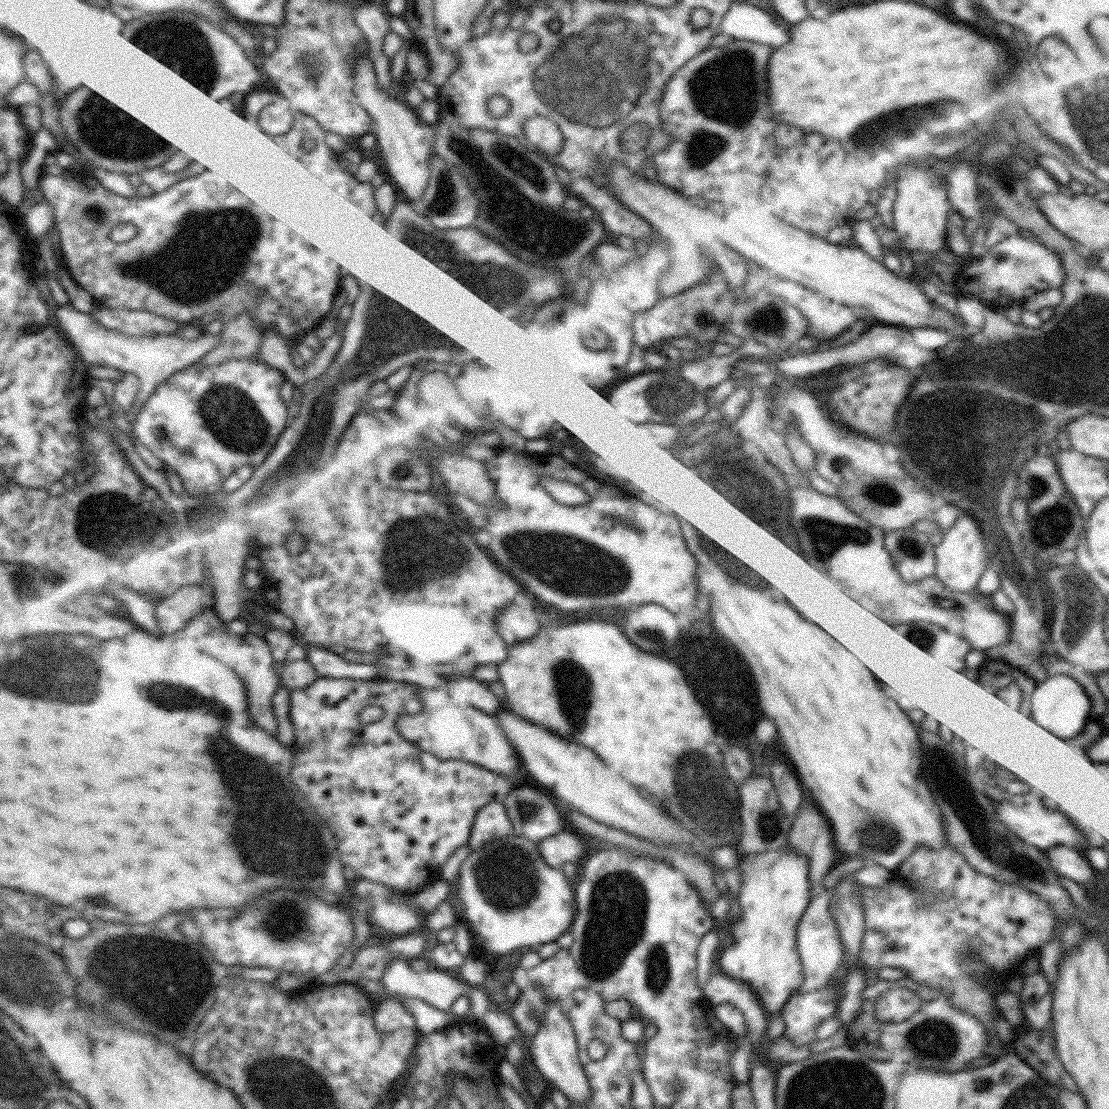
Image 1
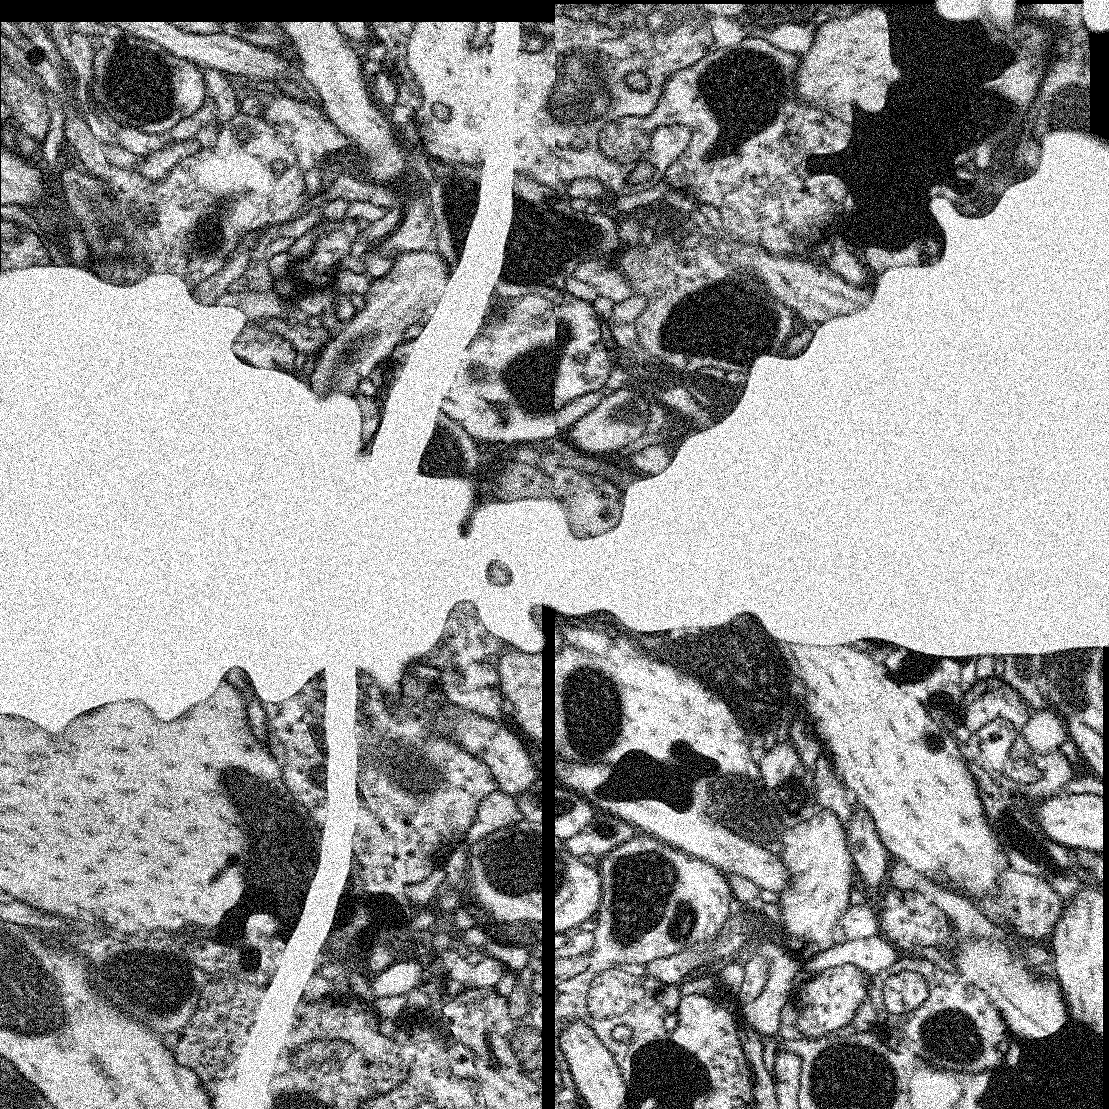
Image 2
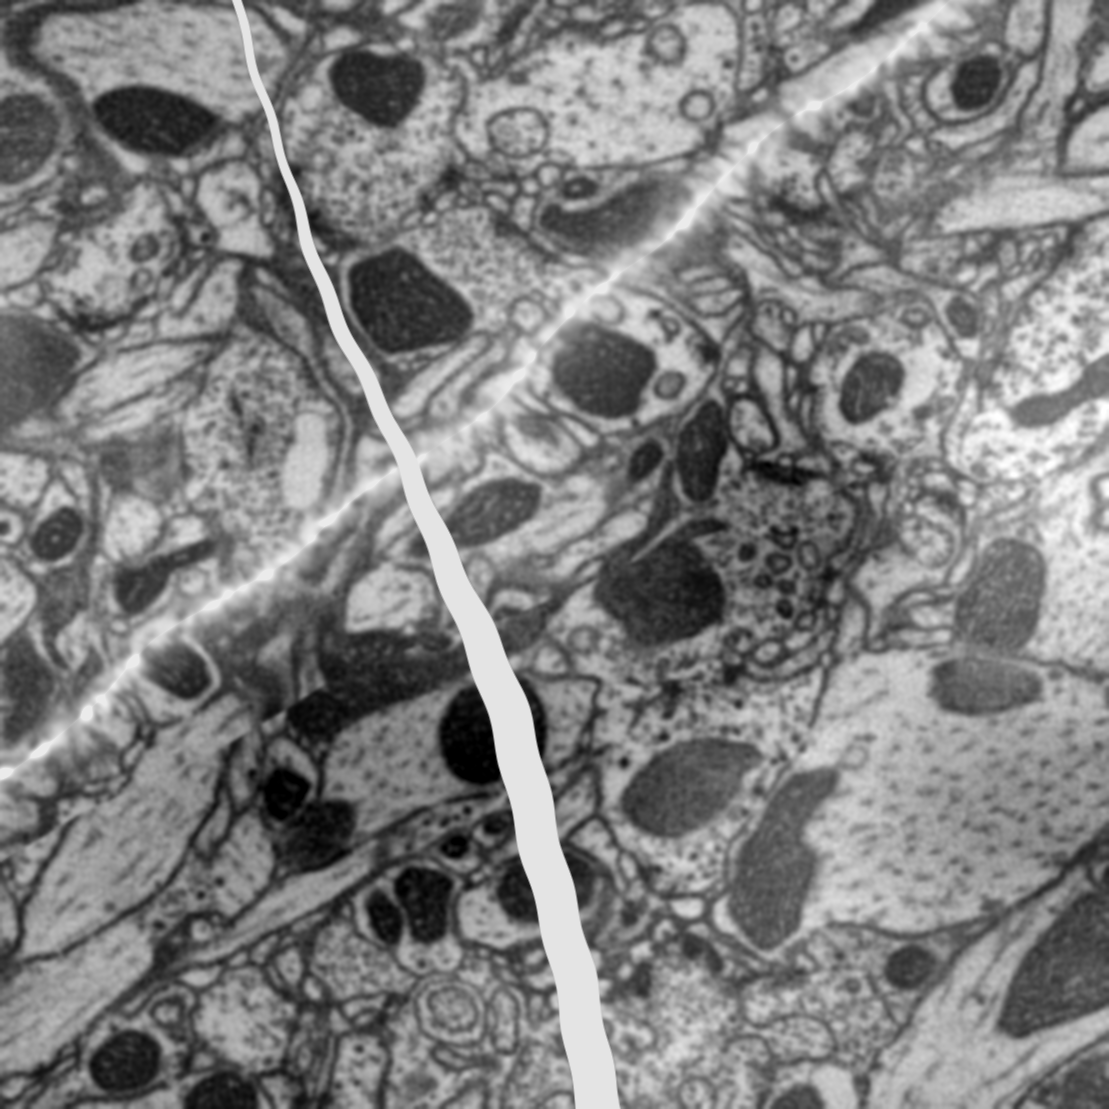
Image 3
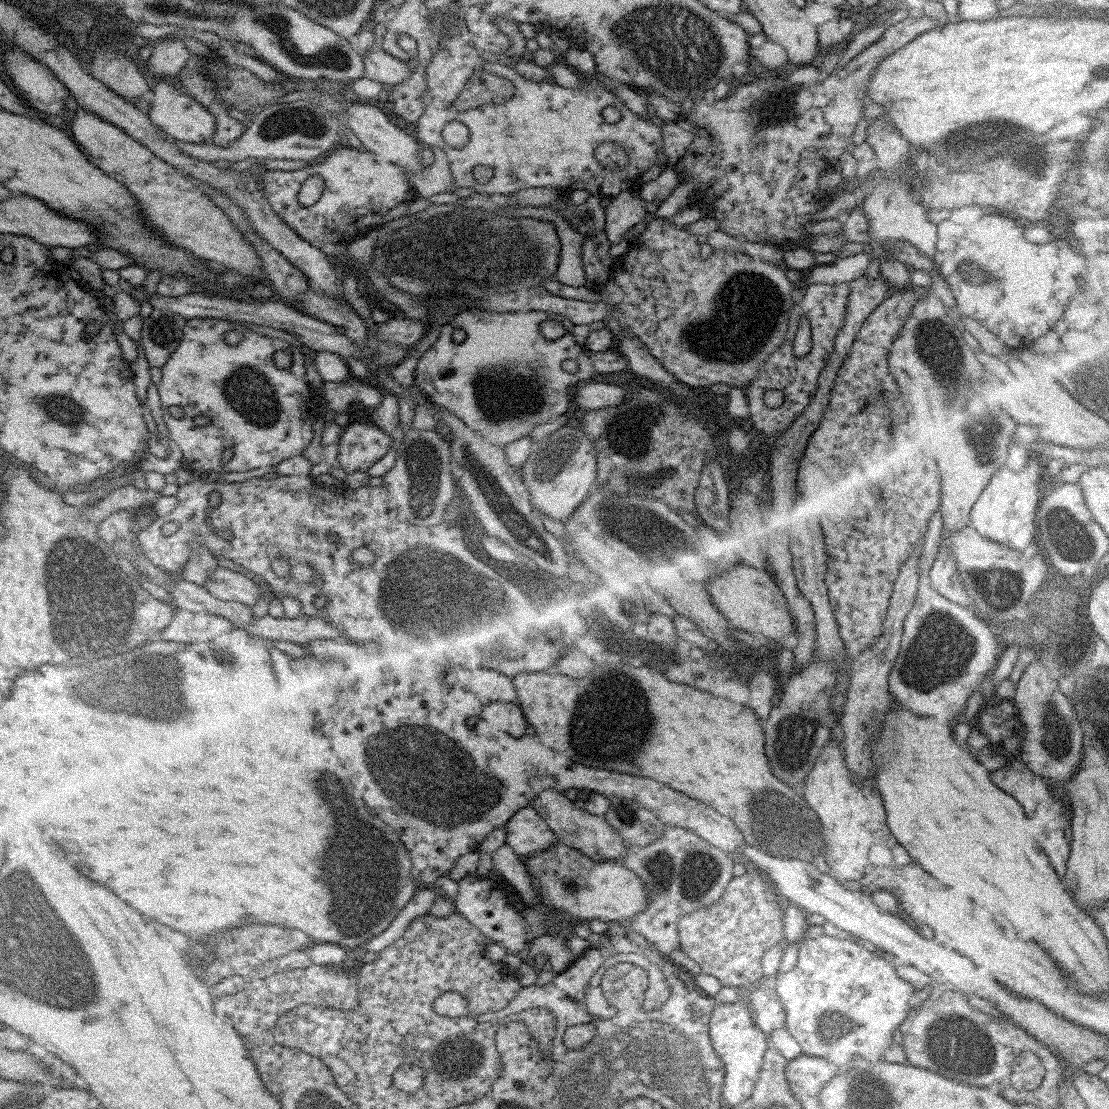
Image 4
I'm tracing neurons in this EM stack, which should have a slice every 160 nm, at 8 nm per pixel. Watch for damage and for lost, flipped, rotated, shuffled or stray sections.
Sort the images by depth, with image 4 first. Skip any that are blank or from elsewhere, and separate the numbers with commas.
4, 3, 2, 1

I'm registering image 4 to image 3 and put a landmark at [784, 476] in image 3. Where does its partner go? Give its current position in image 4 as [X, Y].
[336, 485]

